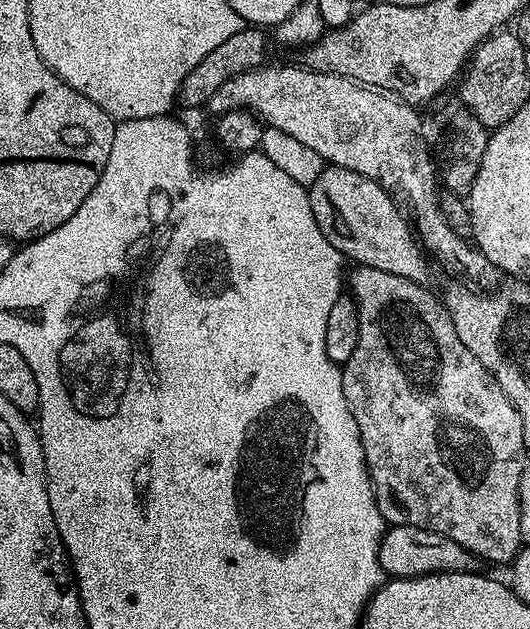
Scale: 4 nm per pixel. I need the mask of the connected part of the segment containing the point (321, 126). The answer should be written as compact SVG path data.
M292 64L268 67L234 74L234 78L225 82L214 98L210 98L207 111L223 114L244 108L260 117L267 127L280 130L314 150L331 167L369 176L402 202L410 213L410 223L421 245L429 253L432 251L450 271L461 273L465 281L478 286L484 285L480 284L482 282L497 283L497 268L481 254L475 243L454 234L446 218L442 218L438 164L432 161L432 152L424 137L424 124L413 105L345 76L322 74L303 66L295 68Z

